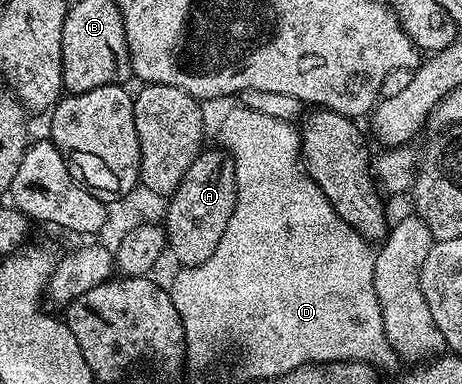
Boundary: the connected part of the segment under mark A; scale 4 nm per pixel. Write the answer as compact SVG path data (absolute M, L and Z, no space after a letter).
M201 150L200 156L186 169L186 177L178 185L176 192L167 200L167 215L162 220L166 232L166 247L180 267L197 267L214 254L222 233L234 213L236 204L236 174L234 161L227 151Z

